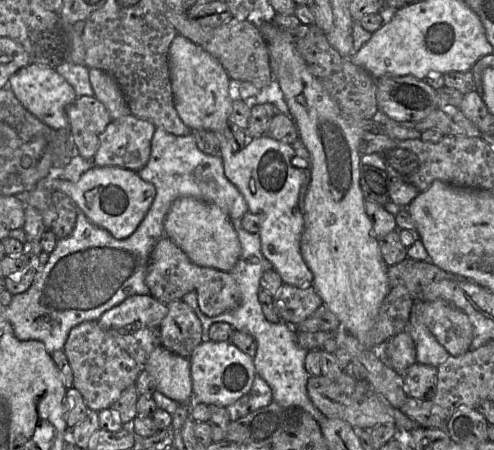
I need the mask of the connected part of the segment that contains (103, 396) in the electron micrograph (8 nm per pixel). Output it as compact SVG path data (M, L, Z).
M85 321L73 327L63 350L73 372L72 387L81 393L89 410L98 412L109 408L126 388L136 382L142 370L136 361L100 328L98 321Z

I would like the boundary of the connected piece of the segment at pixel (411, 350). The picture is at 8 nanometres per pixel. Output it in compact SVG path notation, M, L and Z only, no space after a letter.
M403 331L385 342L383 359L400 375L417 362L415 344L407 331Z

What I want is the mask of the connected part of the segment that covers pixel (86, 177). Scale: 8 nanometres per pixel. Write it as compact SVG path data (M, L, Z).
M96 167L86 171L70 191L78 209L96 226L107 230L115 239L128 238L149 211L156 196L153 184L144 181L136 171L120 167Z

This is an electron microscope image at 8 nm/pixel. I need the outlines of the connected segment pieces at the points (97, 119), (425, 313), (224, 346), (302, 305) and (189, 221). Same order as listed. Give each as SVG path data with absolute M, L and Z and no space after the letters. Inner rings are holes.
M81 96L67 108L69 131L78 155L92 160L100 135L112 121L109 111L95 96Z
M416 300L409 323L426 326L451 356L459 356L470 350L473 327L468 316L443 300Z
M202 342L189 357L192 393L196 402L228 407L249 392L256 373L253 358L232 343Z
M284 283L273 297L272 303L281 322L289 326L296 326L323 305L312 286L298 288Z
M193 197L176 199L164 221L165 236L196 265L230 272L241 256L241 244L230 217L219 206Z

